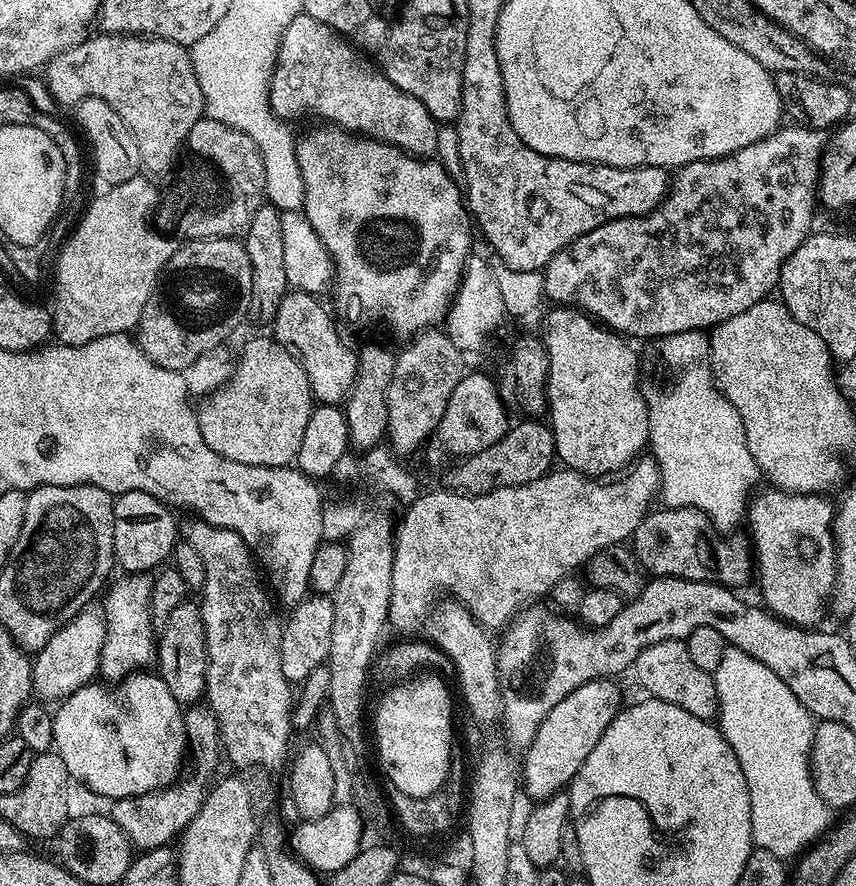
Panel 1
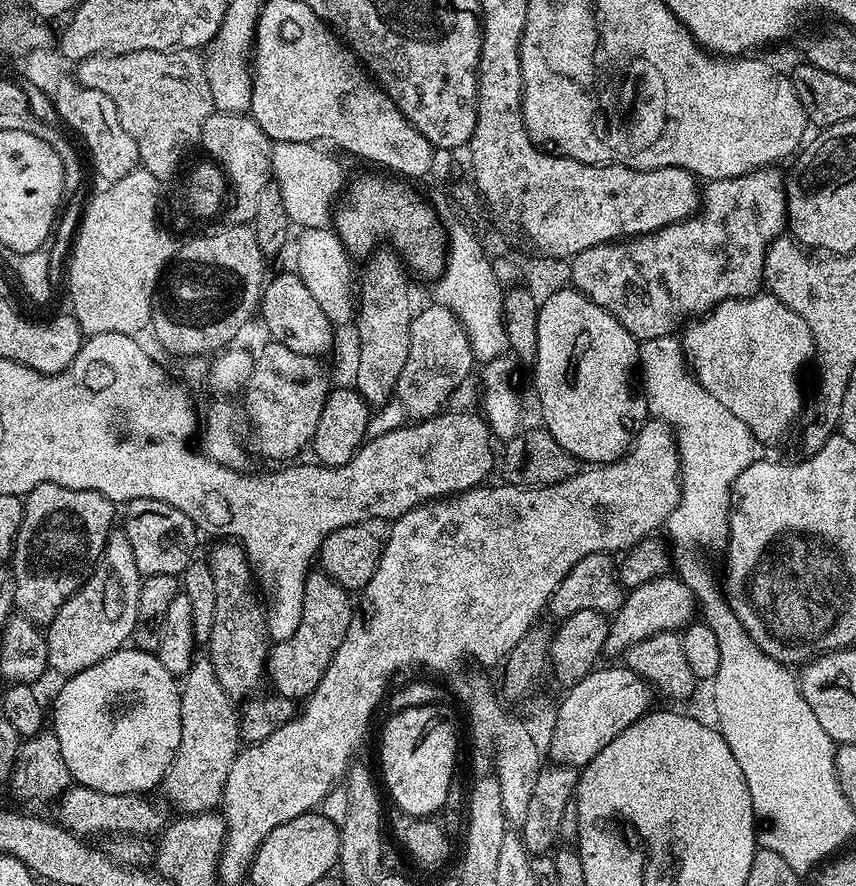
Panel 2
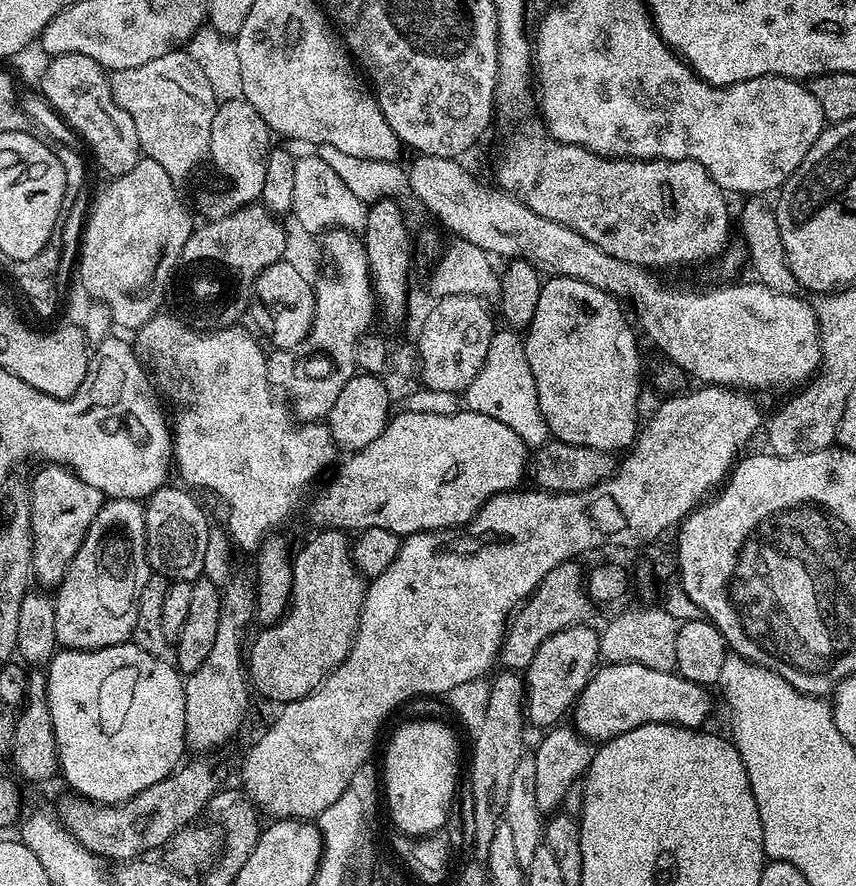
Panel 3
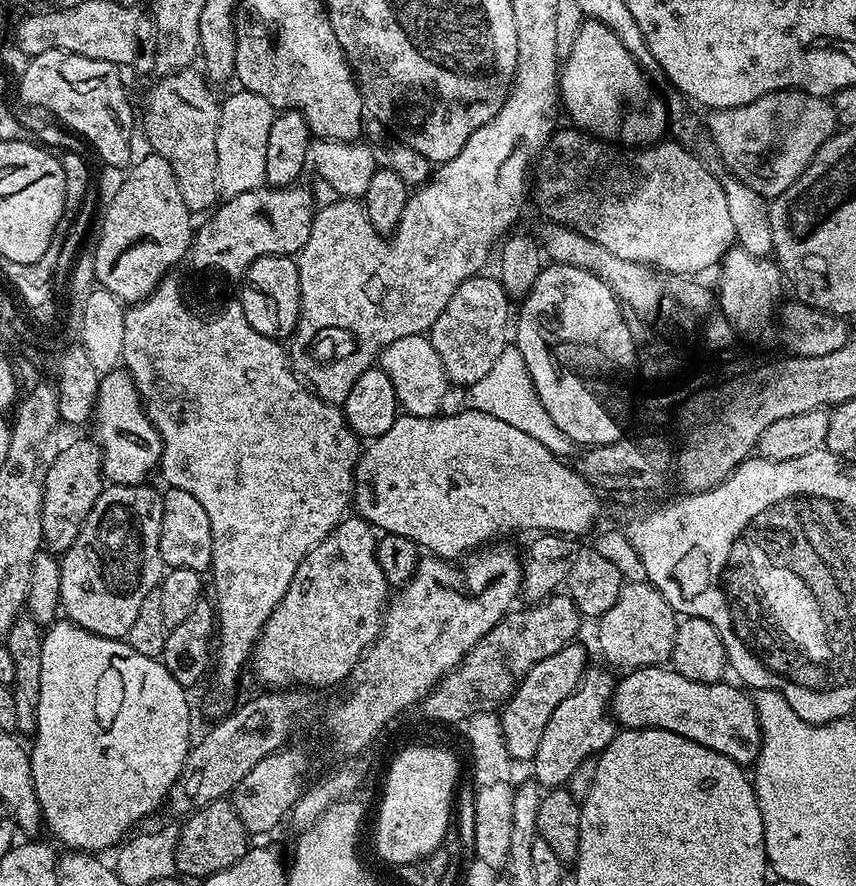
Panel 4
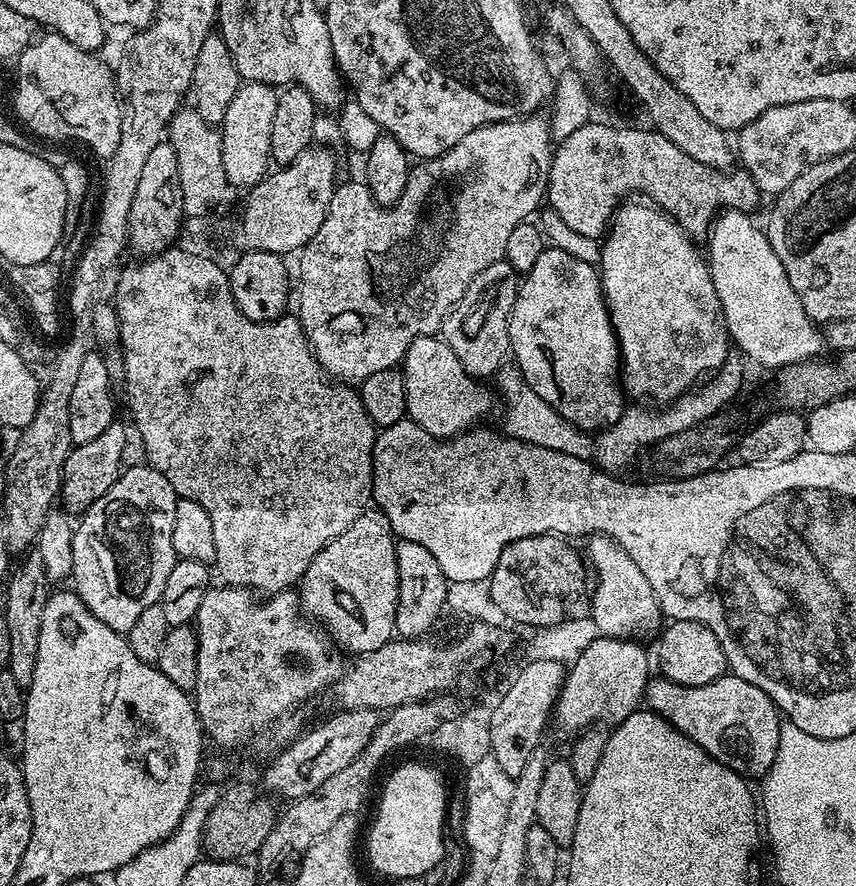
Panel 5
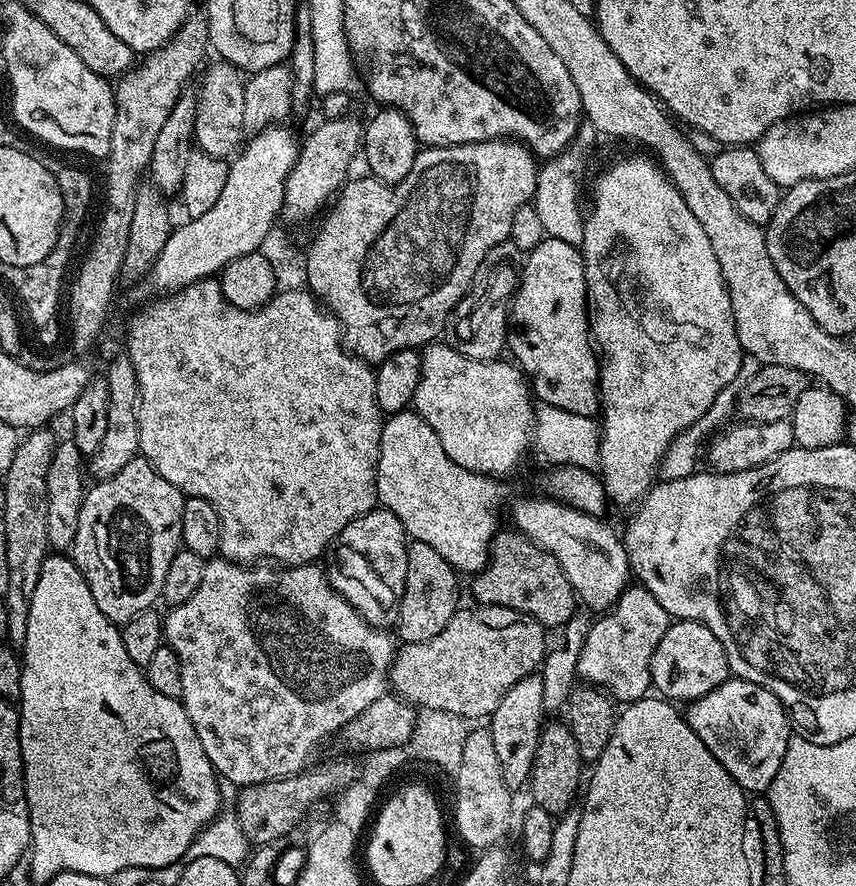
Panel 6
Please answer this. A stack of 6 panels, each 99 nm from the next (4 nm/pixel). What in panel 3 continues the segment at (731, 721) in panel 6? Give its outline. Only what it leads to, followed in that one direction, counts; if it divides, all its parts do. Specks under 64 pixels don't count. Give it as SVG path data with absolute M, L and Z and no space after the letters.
M605 663L597 667L592 680L582 690L574 705L574 727L585 740L603 742L612 740L626 730L647 724L677 724L683 728L703 729L712 712L709 689L690 682L673 670L650 670L650 666Z

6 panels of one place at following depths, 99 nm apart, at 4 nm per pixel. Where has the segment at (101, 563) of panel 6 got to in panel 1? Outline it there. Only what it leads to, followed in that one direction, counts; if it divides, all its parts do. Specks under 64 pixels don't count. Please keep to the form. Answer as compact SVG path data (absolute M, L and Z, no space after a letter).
M92 611L80 612L70 622L63 624L54 638L50 638L50 642L46 642L46 646L35 653L32 661L32 690L41 701L59 702L97 679L108 625L104 622L103 611Z

